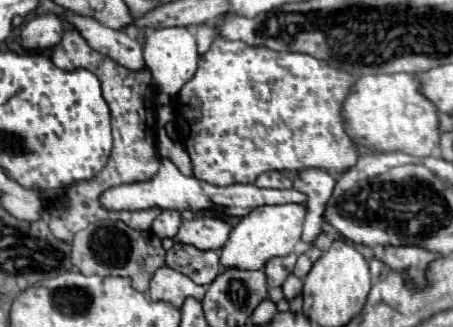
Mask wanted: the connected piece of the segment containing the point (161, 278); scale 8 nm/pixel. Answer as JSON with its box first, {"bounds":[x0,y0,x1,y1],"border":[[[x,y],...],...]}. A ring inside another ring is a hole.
{"bounds":[148,266,206,308],"border":[[[160,266],[156,274],[152,276],[148,294],[152,300],[162,300],[162,302],[172,304],[174,308],[180,308],[188,296],[202,300],[206,294],[206,286],[194,284],[188,276],[184,276],[182,272],[174,268]]]}

